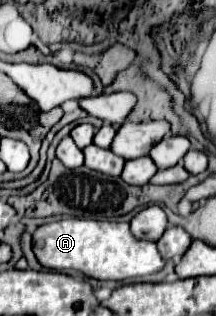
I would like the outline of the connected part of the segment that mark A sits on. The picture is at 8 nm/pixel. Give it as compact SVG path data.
M72 217L44 223L32 233L32 251L38 263L46 269L74 269L92 279L124 281L130 277L156 273L164 267L164 259L158 257L156 243L134 239L128 222L112 222L106 219Z

